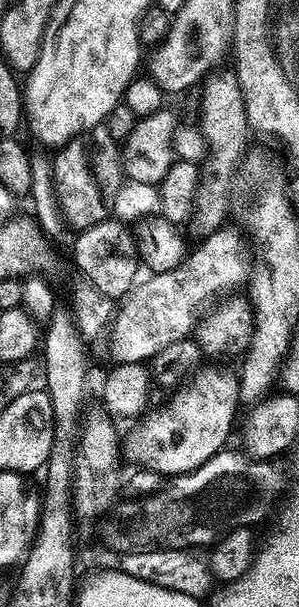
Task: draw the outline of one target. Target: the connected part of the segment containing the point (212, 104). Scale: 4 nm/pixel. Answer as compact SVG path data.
M215 71L206 76L201 89L201 121L199 128L204 135L207 152L203 157L198 171L199 183L193 197L193 208L187 221L187 231L202 241L224 226L228 218L231 203L231 169L235 157L243 155L248 148L247 139L250 135L250 125L246 117L245 99L242 97L241 85L236 72Z

